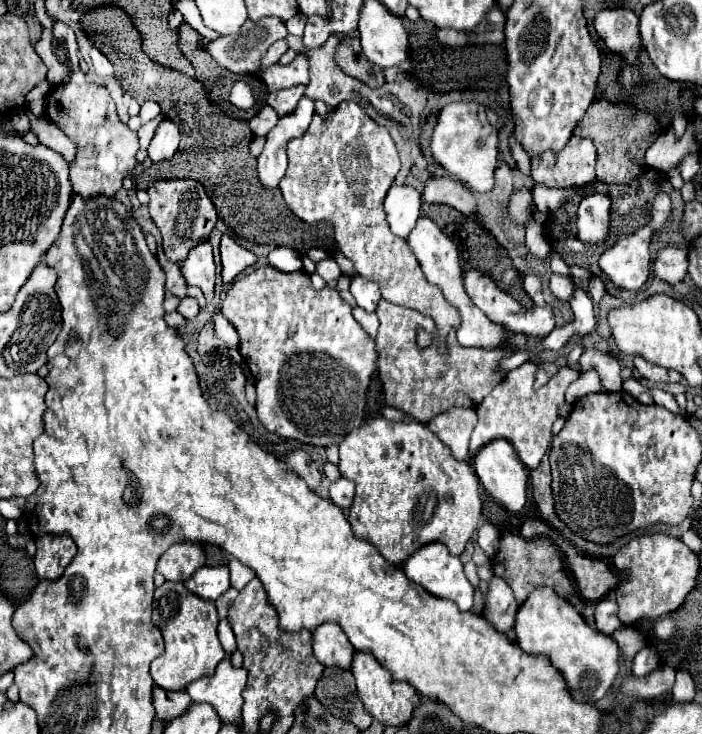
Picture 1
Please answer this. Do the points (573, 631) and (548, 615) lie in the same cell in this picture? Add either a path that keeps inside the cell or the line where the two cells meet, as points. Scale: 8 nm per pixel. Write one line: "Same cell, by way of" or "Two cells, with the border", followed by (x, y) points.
Same cell, by way of (561, 621)

